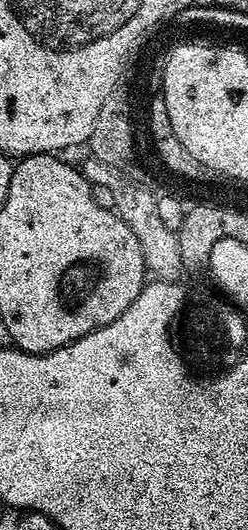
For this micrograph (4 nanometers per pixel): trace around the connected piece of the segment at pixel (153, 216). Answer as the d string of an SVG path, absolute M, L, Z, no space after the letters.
M93 157L81 163L80 170L92 185L105 185L114 194L114 210L120 218L129 225L140 243L141 252L144 253L144 261L147 272L155 278L166 282L177 282L182 276L182 254L184 248L177 232L168 229L168 225L161 220L158 198L155 193L148 190L143 182L131 182L123 170L108 166L107 163Z

